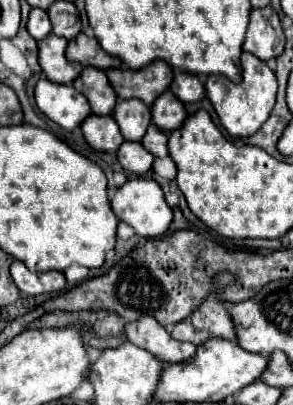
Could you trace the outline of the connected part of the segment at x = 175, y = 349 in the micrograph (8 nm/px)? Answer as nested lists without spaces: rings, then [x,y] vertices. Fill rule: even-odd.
[[[142,316],[140,320],[128,322],[124,326],[124,334],[134,346],[148,350],[154,358],[166,364],[188,360],[196,352],[194,344],[172,340],[166,328],[160,326],[158,320],[152,320],[152,316]]]

